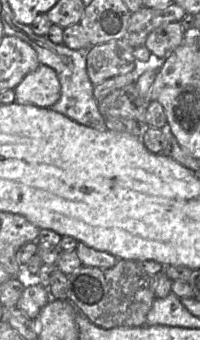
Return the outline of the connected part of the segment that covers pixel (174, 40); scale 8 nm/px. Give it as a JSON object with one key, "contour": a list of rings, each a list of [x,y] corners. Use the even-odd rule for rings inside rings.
{"contour":[[[180,22],[162,25],[147,36],[144,47],[152,55],[167,59],[177,47],[183,44],[184,32]]]}

